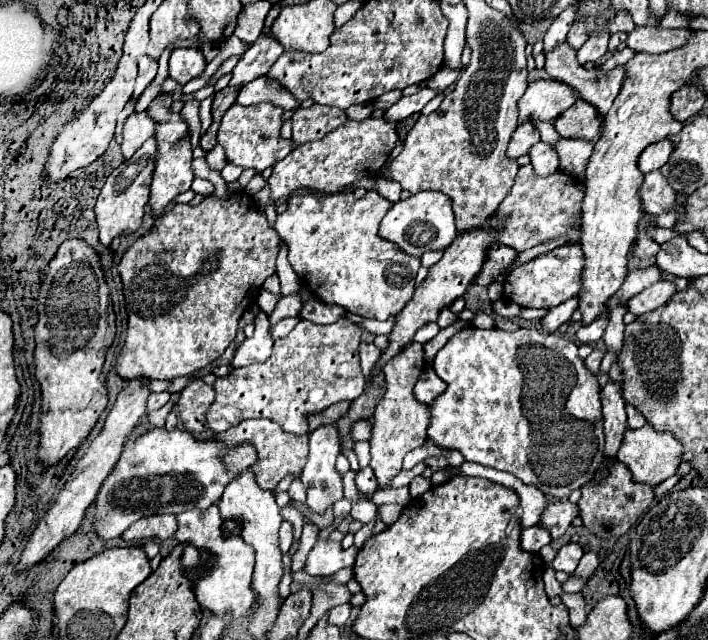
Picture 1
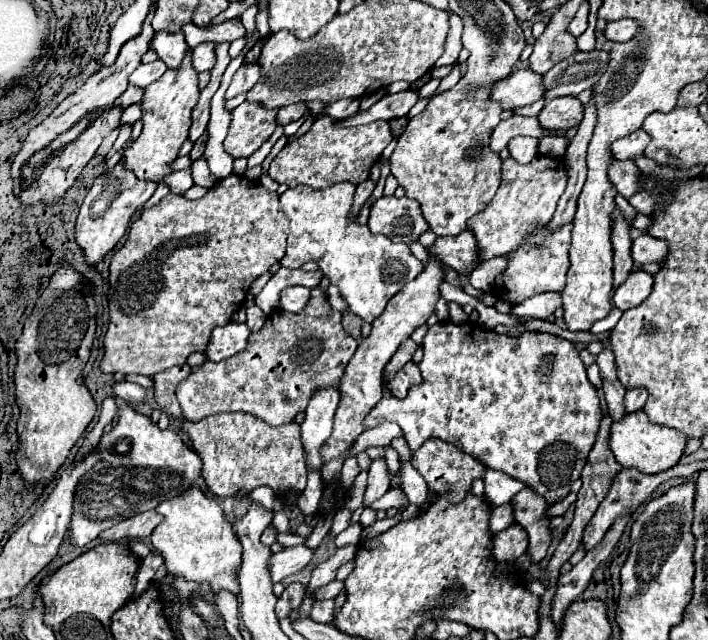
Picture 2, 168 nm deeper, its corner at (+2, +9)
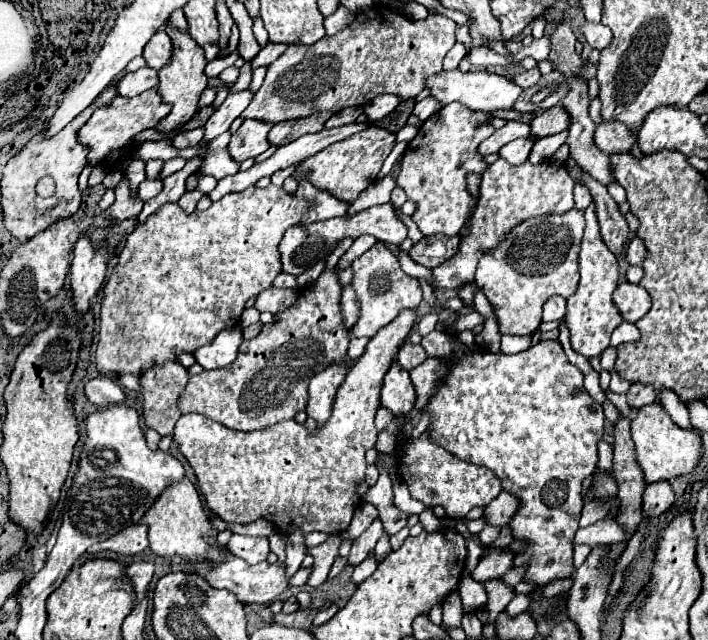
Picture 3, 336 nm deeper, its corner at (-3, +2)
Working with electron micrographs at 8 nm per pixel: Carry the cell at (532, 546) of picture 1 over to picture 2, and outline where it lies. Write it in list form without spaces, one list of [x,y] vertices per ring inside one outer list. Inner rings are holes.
[[[512,525],[492,539],[492,559],[514,563],[528,549],[528,533],[520,525]]]

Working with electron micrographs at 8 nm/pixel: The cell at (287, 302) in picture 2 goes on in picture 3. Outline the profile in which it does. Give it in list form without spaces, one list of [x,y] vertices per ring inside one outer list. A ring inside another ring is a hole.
[[[269,288],[269,290],[263,290],[257,296],[255,308],[259,312],[267,310],[271,314],[277,314],[277,312],[285,312],[291,306],[295,306],[297,300],[299,300],[299,290],[297,288]]]

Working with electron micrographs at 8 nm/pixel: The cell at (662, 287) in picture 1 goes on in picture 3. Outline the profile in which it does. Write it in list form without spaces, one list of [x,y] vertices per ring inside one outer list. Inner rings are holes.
[[[631,282],[619,284],[619,288],[613,292],[613,302],[627,322],[637,322],[645,312],[649,312],[651,306],[647,290]]]

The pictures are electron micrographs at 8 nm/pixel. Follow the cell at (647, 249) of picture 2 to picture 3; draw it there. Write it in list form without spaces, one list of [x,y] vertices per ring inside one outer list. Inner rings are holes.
[[[633,238],[625,250],[625,258],[629,260],[629,264],[633,266],[641,266],[645,262],[645,254],[647,254],[647,248],[645,244],[641,242],[641,238]]]

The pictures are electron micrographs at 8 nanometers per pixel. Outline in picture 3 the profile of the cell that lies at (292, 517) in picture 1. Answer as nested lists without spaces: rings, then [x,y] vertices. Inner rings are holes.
[[[335,536],[335,538],[327,538],[323,544],[319,546],[313,546],[309,548],[309,554],[315,558],[315,564],[313,564],[313,572],[307,580],[309,586],[319,586],[327,580],[327,574],[329,574],[329,568],[331,564],[335,562],[337,558],[337,550],[339,550],[339,544],[341,544],[341,536]]]

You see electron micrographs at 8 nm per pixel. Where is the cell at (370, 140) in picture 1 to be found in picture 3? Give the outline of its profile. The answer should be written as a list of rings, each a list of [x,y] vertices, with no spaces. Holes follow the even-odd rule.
[[[369,126],[369,130],[357,132],[341,142],[335,142],[333,146],[317,152],[313,158],[307,158],[305,162],[301,162],[299,168],[291,174],[291,178],[295,178],[299,182],[305,172],[307,180],[311,180],[313,186],[317,186],[321,190],[329,190],[335,198],[353,202],[369,184],[375,182],[377,172],[383,166],[383,162],[389,156],[393,146],[395,146],[395,134],[391,134],[389,130],[379,128],[379,126]]]

